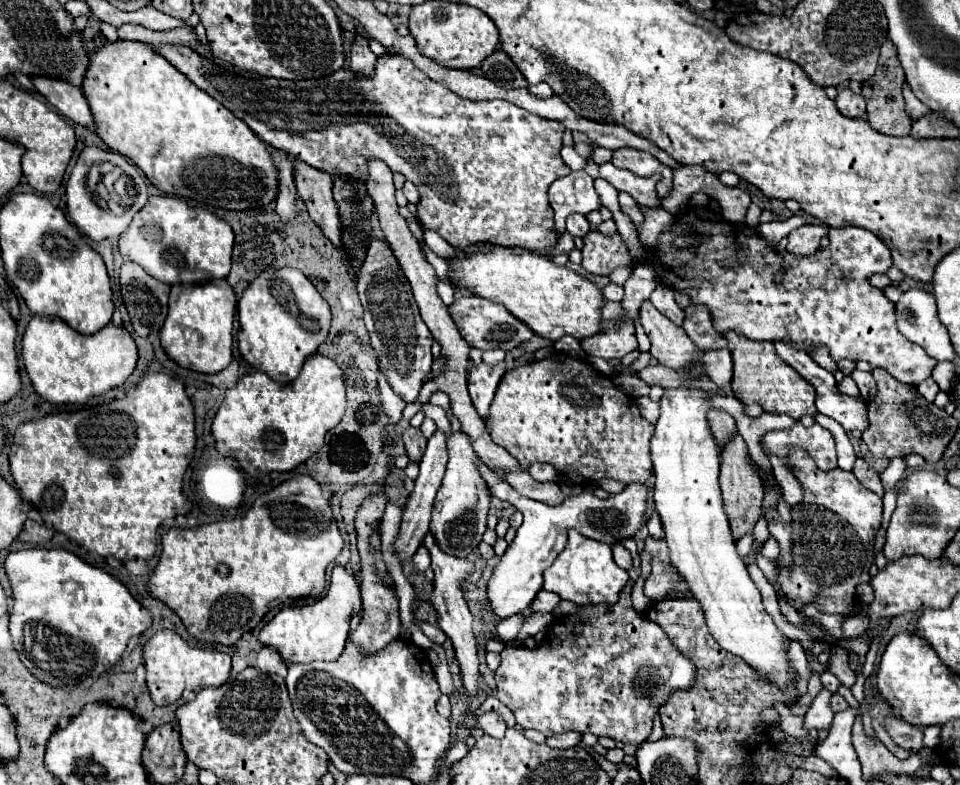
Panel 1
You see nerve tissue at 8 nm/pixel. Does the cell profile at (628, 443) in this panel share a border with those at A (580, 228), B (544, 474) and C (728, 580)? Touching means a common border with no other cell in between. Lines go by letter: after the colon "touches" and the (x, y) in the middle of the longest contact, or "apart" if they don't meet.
A: apart
B: touches (548, 464)
C: touches (650, 451)

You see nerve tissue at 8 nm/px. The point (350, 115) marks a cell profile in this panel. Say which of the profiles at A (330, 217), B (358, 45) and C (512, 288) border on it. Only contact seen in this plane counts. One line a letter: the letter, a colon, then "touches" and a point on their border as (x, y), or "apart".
A: touches (314, 166)
B: touches (365, 75)
C: touches (538, 253)

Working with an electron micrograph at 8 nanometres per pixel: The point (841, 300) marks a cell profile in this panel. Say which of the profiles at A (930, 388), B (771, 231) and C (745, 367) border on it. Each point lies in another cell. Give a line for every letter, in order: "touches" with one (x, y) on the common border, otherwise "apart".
A: touches (923, 380)
B: touches (766, 239)
C: touches (746, 336)

